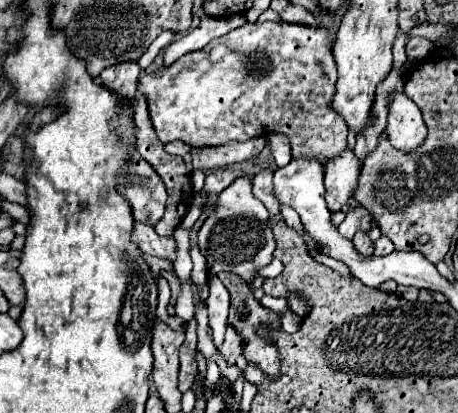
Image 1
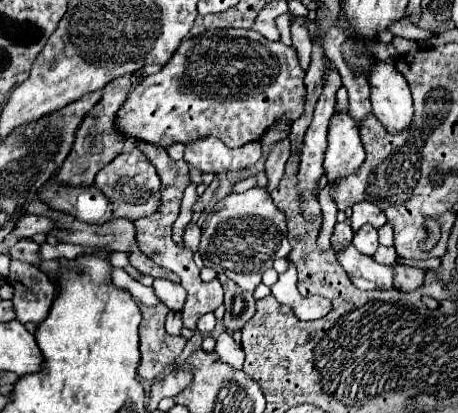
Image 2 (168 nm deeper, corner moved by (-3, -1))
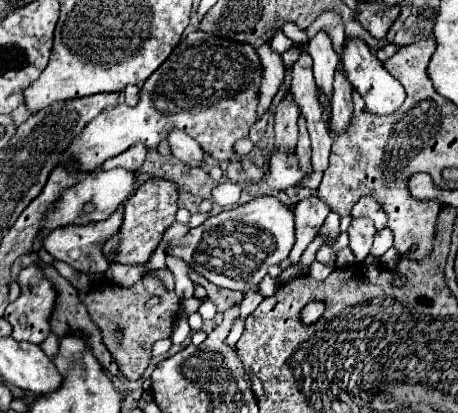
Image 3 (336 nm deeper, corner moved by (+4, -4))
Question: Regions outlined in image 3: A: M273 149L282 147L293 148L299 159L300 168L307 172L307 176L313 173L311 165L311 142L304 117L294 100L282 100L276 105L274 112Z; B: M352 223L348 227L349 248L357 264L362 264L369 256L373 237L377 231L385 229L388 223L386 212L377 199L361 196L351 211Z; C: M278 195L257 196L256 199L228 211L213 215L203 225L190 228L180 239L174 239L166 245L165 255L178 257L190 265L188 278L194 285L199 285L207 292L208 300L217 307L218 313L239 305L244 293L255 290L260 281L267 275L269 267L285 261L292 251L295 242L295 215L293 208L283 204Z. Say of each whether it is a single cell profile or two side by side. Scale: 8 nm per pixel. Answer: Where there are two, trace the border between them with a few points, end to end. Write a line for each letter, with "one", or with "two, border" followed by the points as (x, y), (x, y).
A: two, border (300, 115), (297, 121), (298, 135), (295, 148)
B: two, border (353, 218), (355, 216), (366, 216), (377, 230)
C: two, border (191, 268), (213, 284), (239, 290), (243, 293)

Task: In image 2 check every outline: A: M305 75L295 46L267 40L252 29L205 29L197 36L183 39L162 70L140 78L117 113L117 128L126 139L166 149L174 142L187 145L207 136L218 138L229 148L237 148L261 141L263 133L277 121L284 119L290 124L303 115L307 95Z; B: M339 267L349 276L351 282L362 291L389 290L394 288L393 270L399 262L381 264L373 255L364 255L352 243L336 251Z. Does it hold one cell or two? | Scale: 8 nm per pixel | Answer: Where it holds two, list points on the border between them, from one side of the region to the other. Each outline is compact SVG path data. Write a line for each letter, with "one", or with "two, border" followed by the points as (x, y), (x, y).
A: one
B: one

